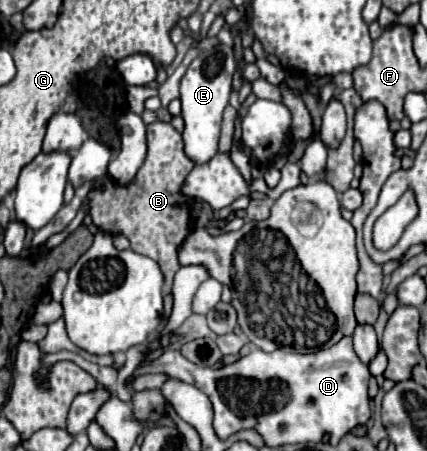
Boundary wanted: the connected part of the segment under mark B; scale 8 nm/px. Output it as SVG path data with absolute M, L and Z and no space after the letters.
M152 122L146 126L146 160L142 162L134 182L130 186L106 186L90 190L90 216L92 222L108 234L124 234L130 240L130 248L138 254L150 256L158 262L164 286L162 292L170 294L172 278L178 264L178 248L190 234L190 198L186 198L180 188L188 172L194 168L194 162L186 158L180 132L168 122Z

